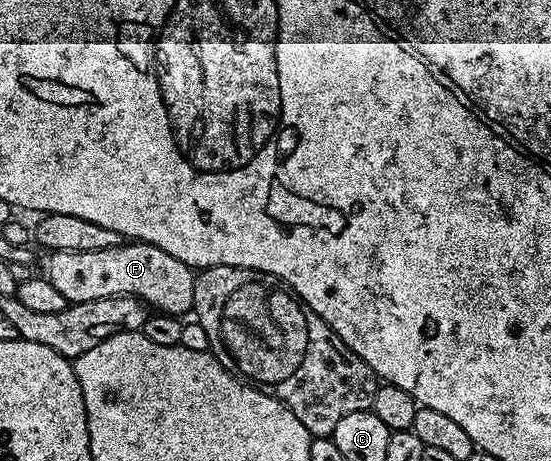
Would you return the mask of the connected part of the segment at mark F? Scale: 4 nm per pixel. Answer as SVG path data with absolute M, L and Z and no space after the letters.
M126 241L121 247L110 249L94 249L93 251L54 251L47 256L48 271L46 277L62 297L68 299L69 304L82 301L94 301L98 297L114 297L115 295L132 295L135 299L143 299L149 308L165 315L184 317L192 311L194 301L194 281L196 275L193 268L187 267L178 257L170 257L153 243Z

